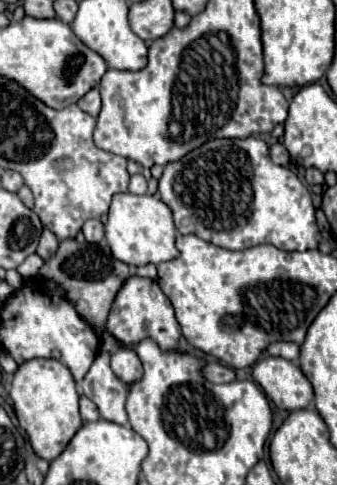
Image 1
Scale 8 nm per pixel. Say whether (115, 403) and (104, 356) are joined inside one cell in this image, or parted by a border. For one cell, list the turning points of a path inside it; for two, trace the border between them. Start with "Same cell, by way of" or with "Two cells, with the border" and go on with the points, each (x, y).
Same cell, by way of (122, 392), (110, 384)

